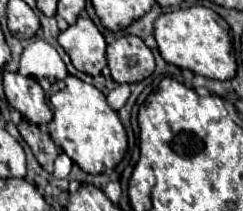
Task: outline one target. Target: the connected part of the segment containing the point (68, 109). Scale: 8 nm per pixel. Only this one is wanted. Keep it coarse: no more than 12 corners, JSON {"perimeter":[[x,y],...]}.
{"perimeter":[[68,75],[50,97],[52,141],[86,173],[128,149],[118,113]]}

